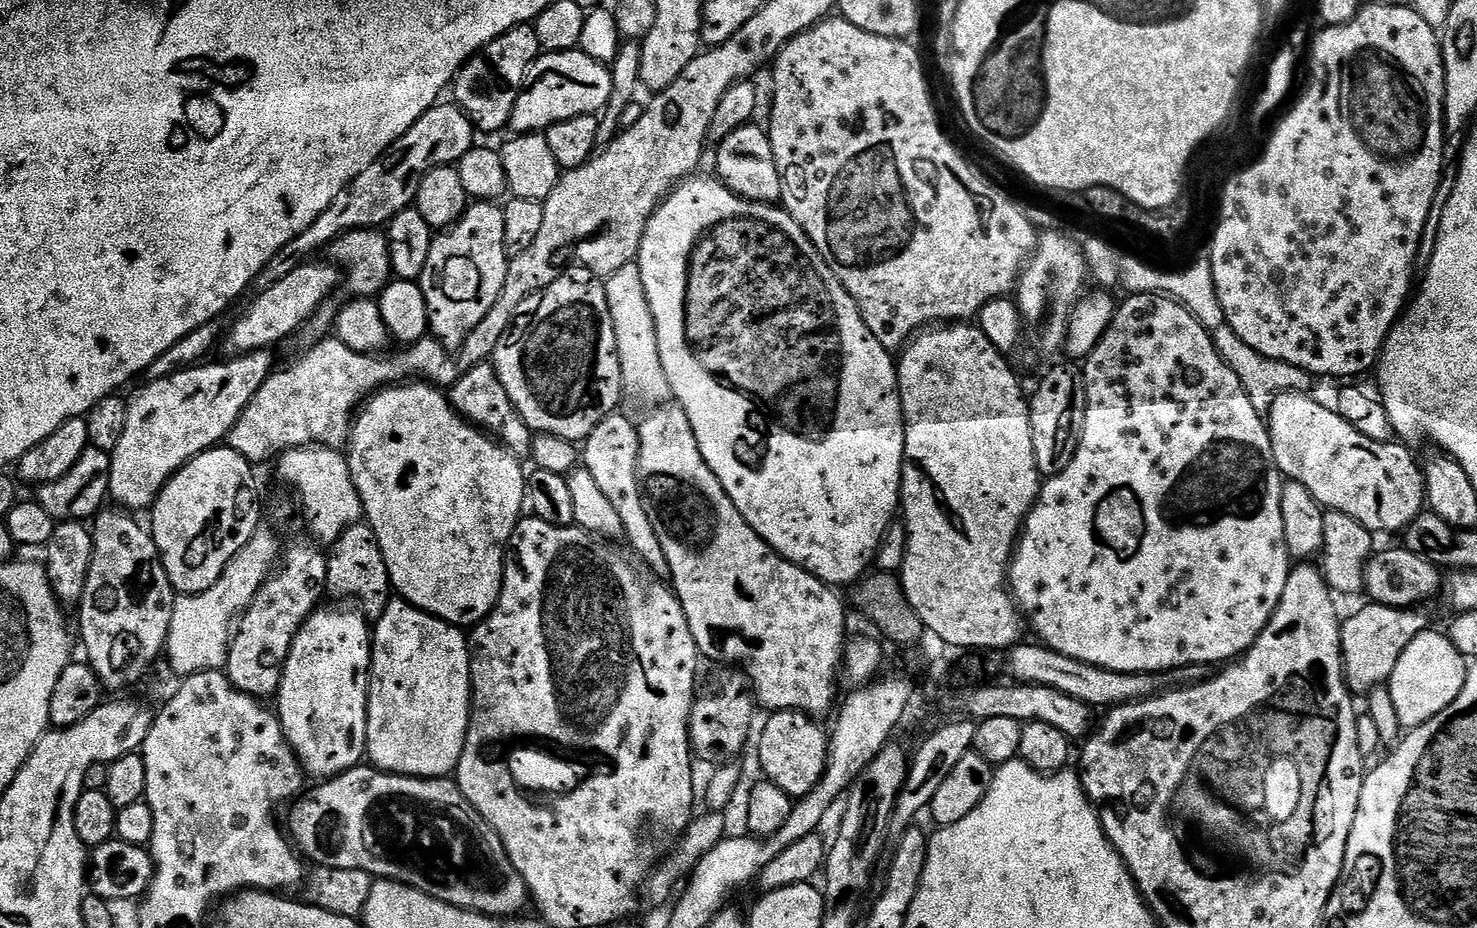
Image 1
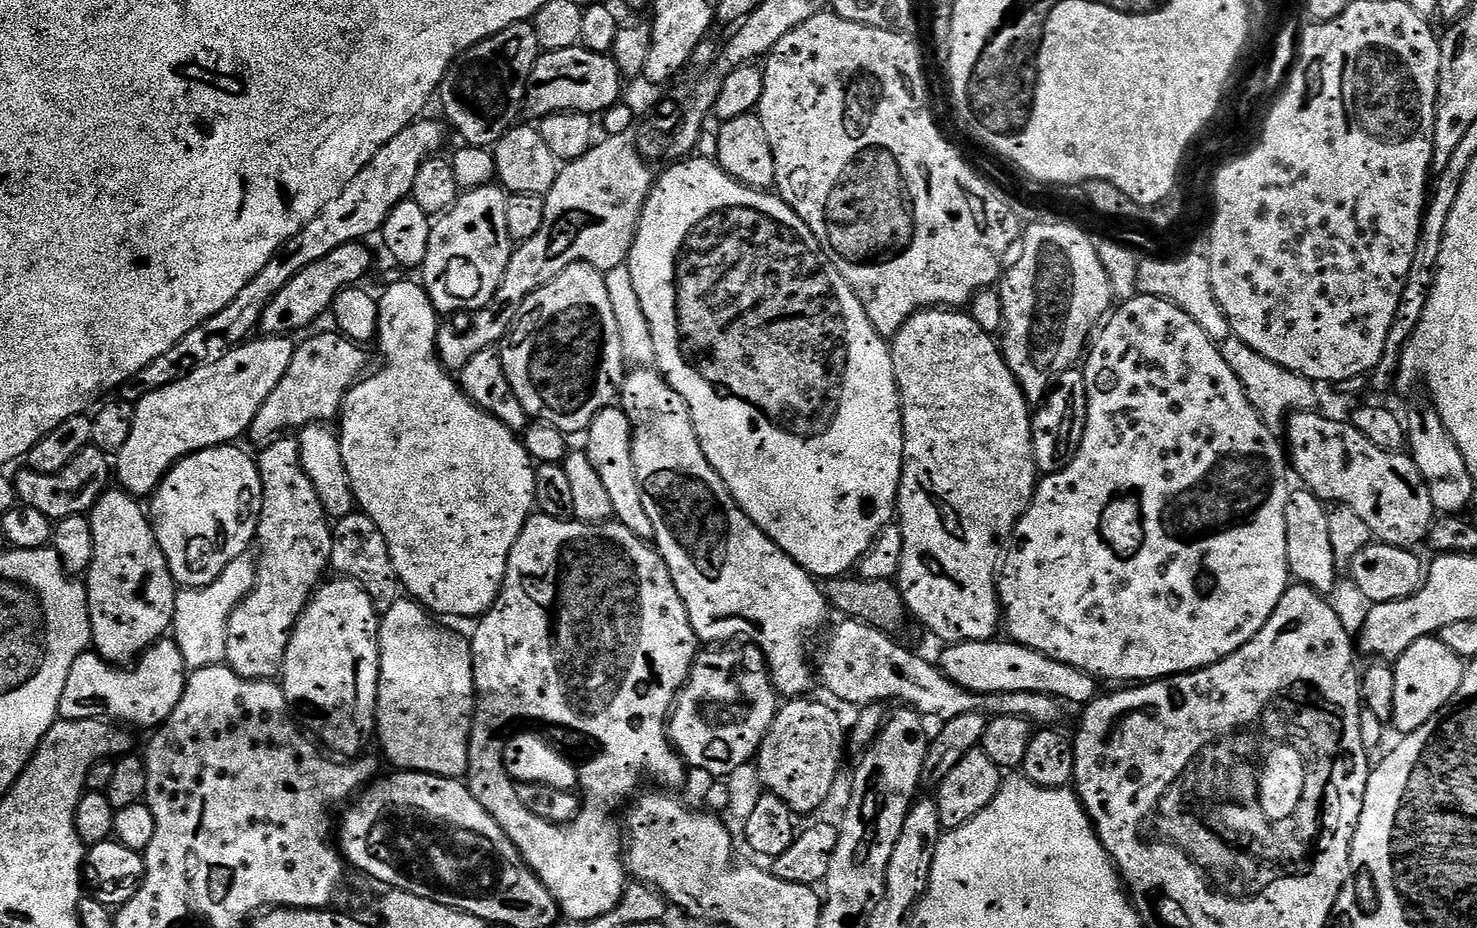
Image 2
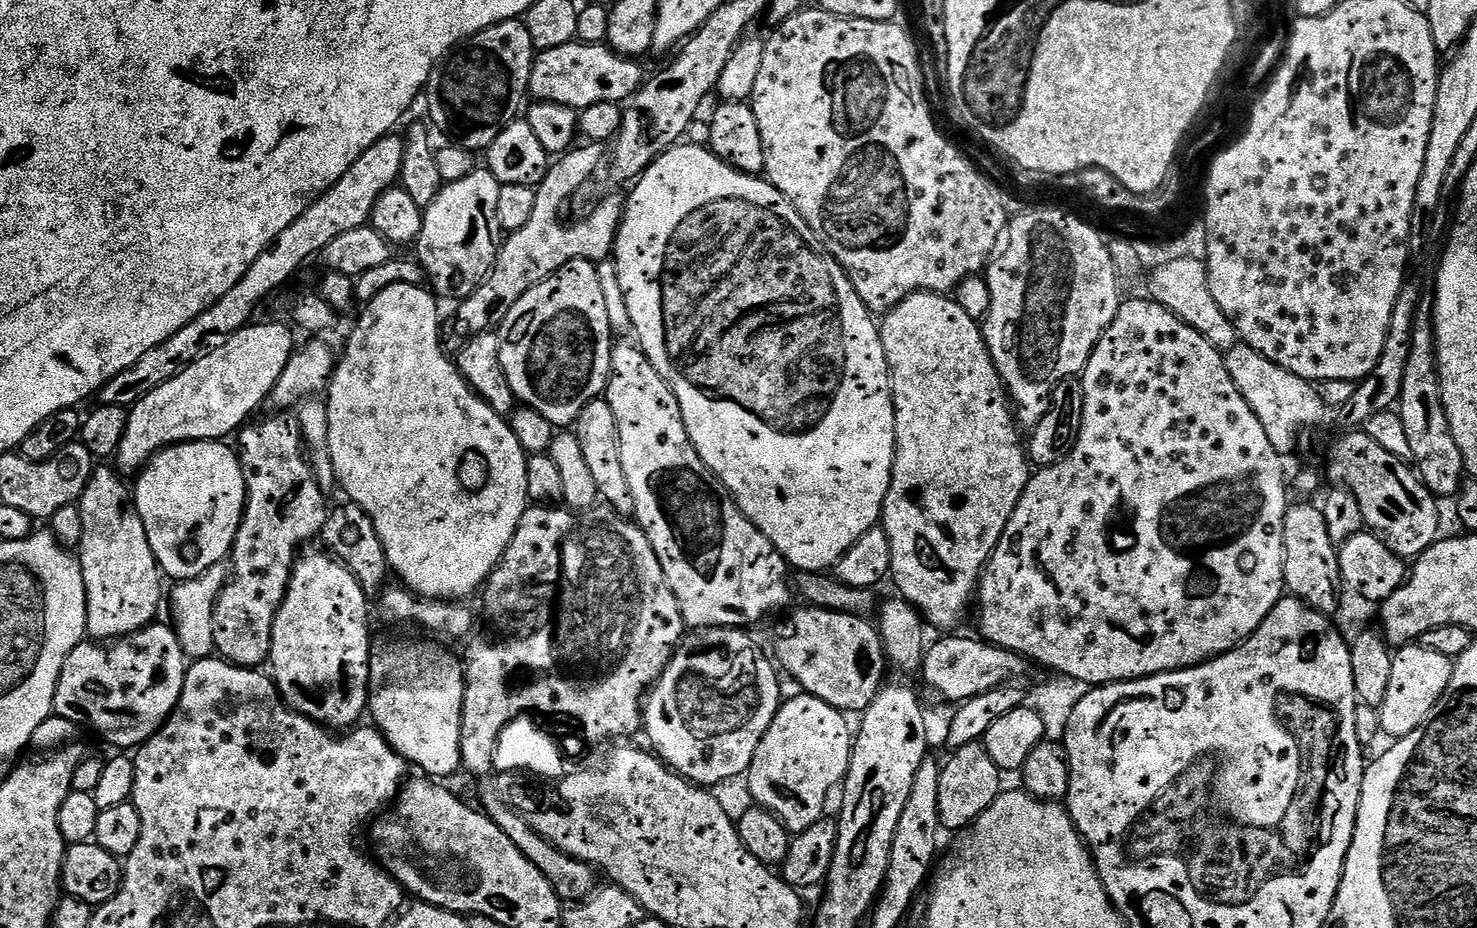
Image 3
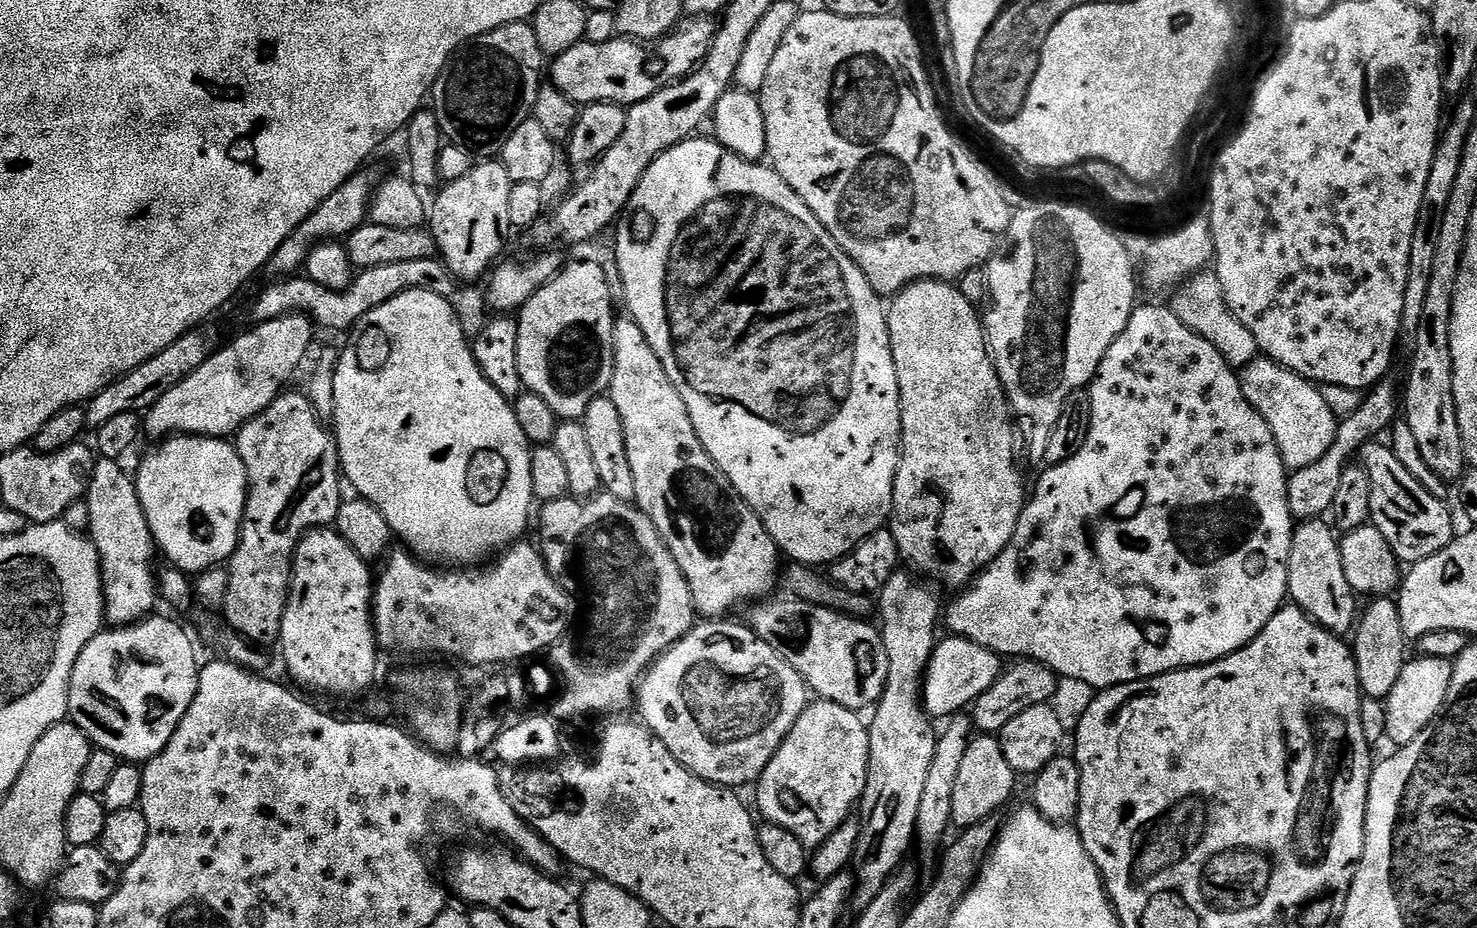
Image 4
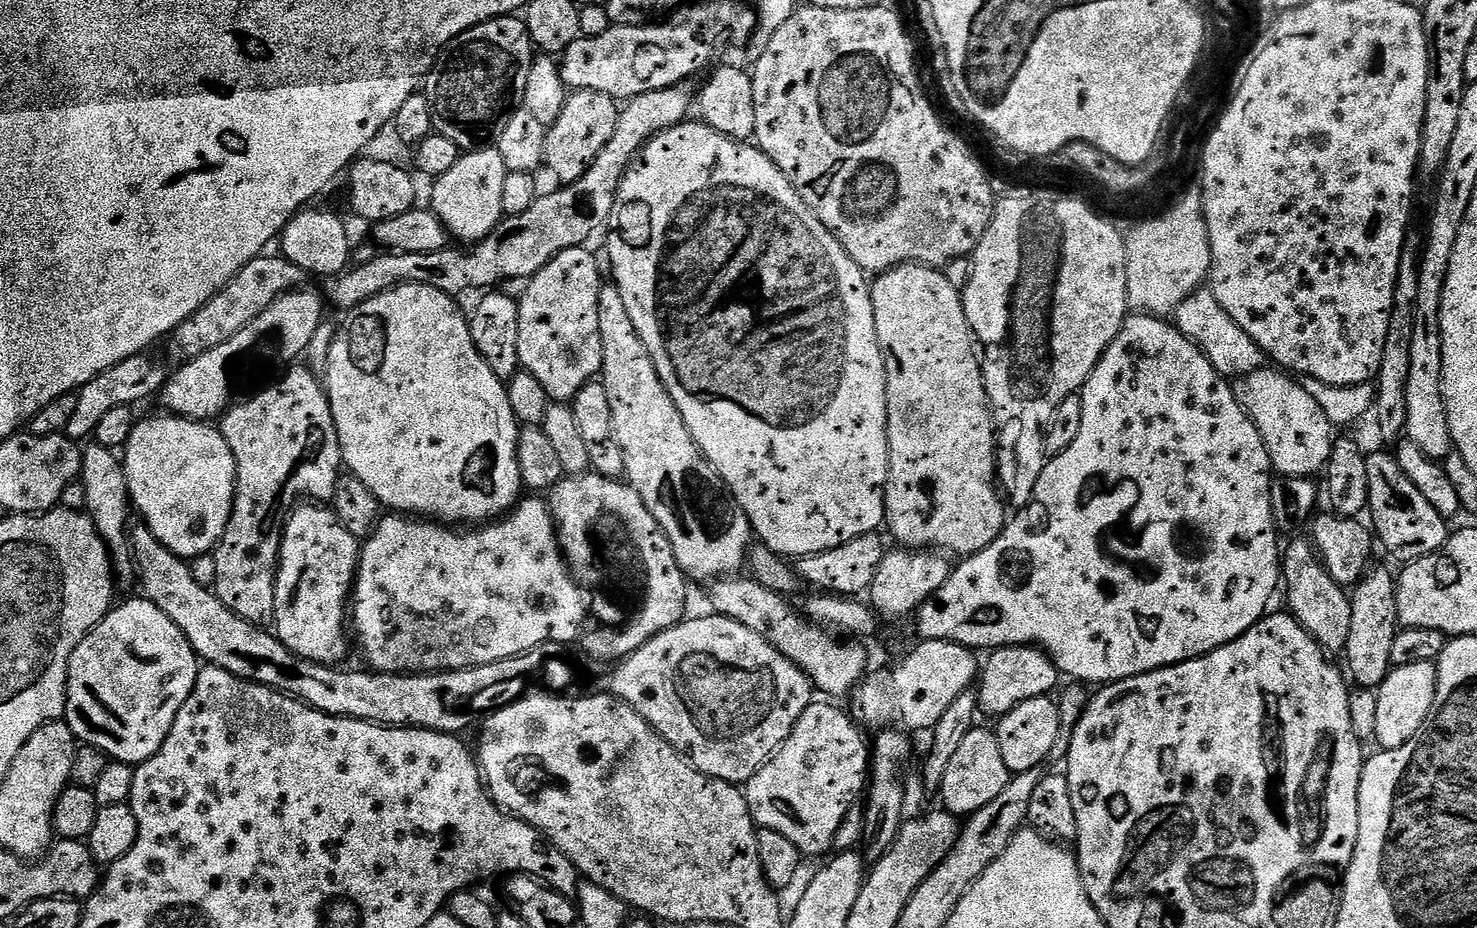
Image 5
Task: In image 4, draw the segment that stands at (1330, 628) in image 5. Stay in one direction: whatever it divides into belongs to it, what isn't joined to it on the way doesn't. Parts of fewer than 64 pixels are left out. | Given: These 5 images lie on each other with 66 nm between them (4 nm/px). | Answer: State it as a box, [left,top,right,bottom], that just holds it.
[1288,518,1358,634]

